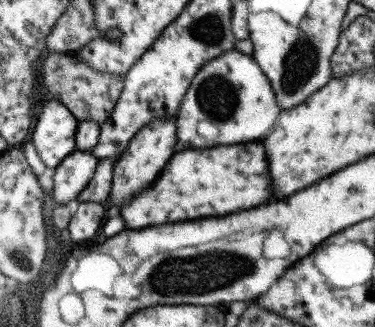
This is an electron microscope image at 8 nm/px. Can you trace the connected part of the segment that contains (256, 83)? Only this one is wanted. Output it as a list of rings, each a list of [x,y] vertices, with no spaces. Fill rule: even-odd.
[[[230,49],[204,63],[201,69],[193,76],[174,115],[175,128],[177,128],[177,131],[175,131],[176,143],[178,147],[181,145],[181,149],[201,149],[201,147],[213,147],[213,145],[233,145],[233,143],[253,141],[253,139],[265,137],[273,129],[273,123],[275,123],[280,111],[281,109],[277,105],[272,87],[252,56],[243,55],[236,49]],[[197,121],[213,123],[217,127],[217,131],[219,131],[217,137],[211,139],[211,141],[199,139]]]

